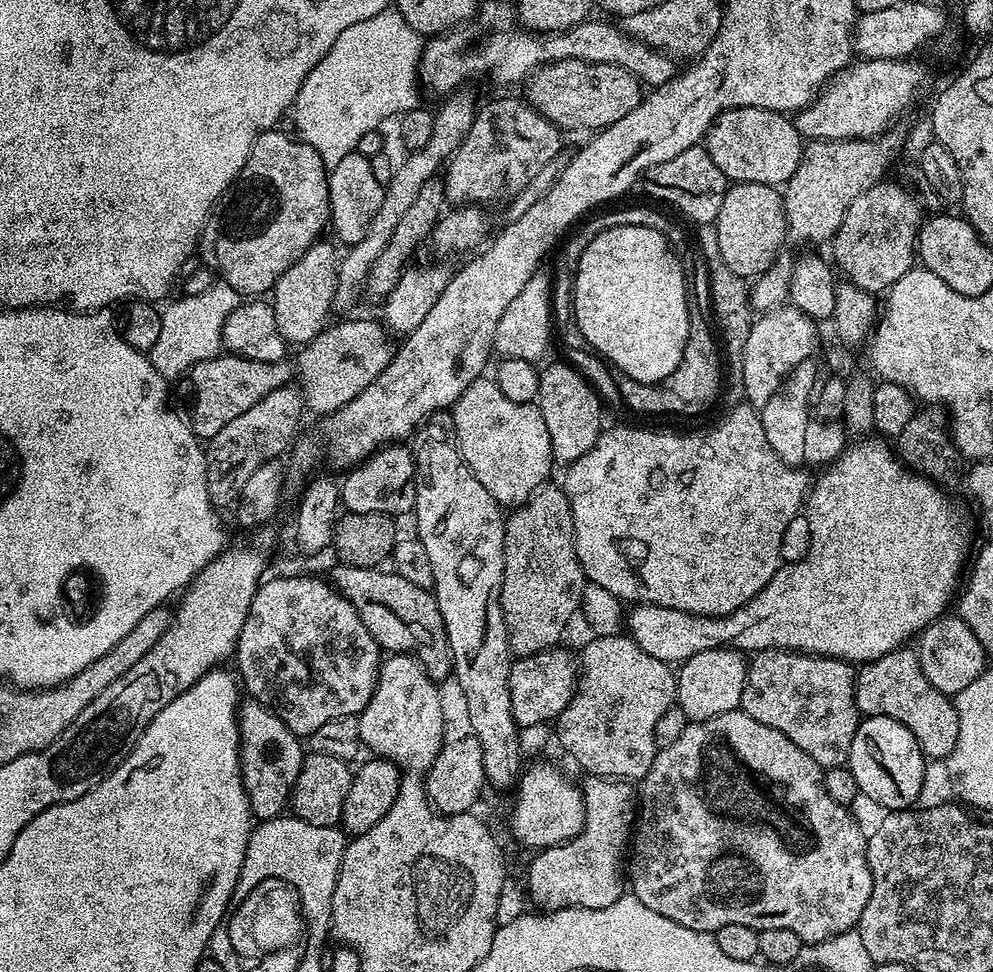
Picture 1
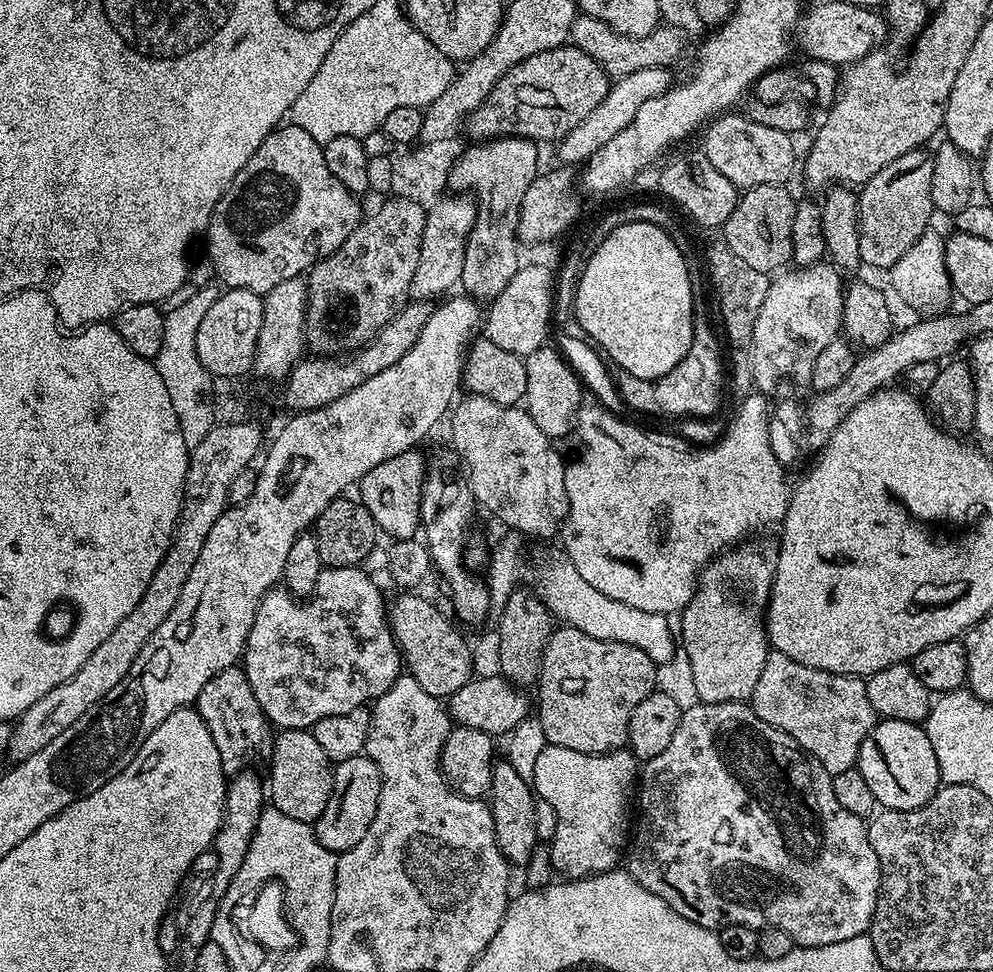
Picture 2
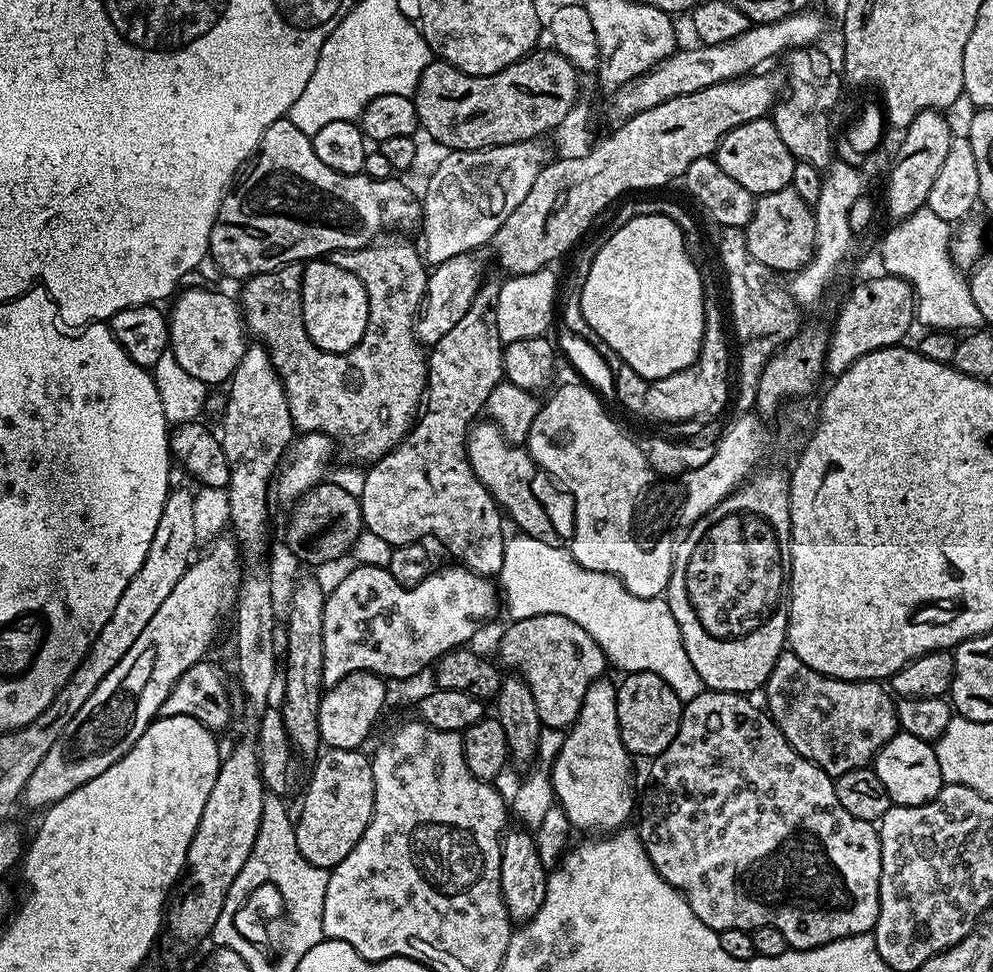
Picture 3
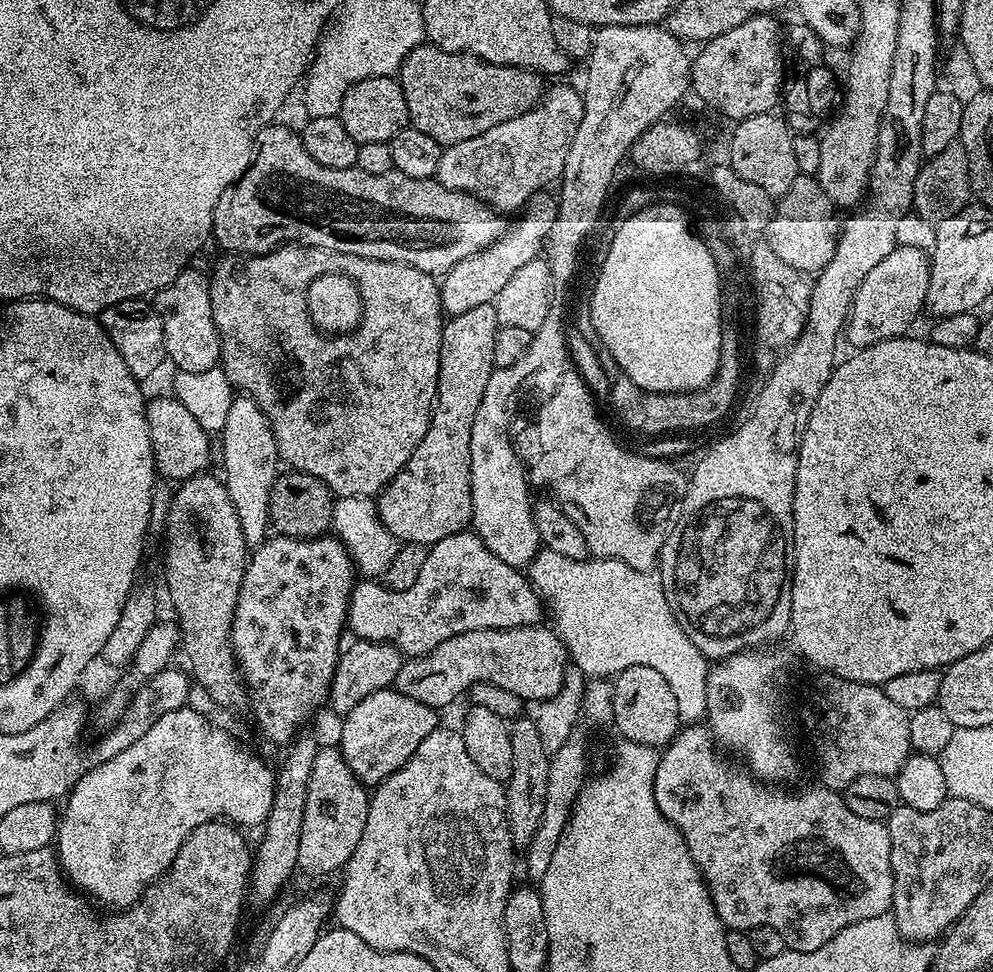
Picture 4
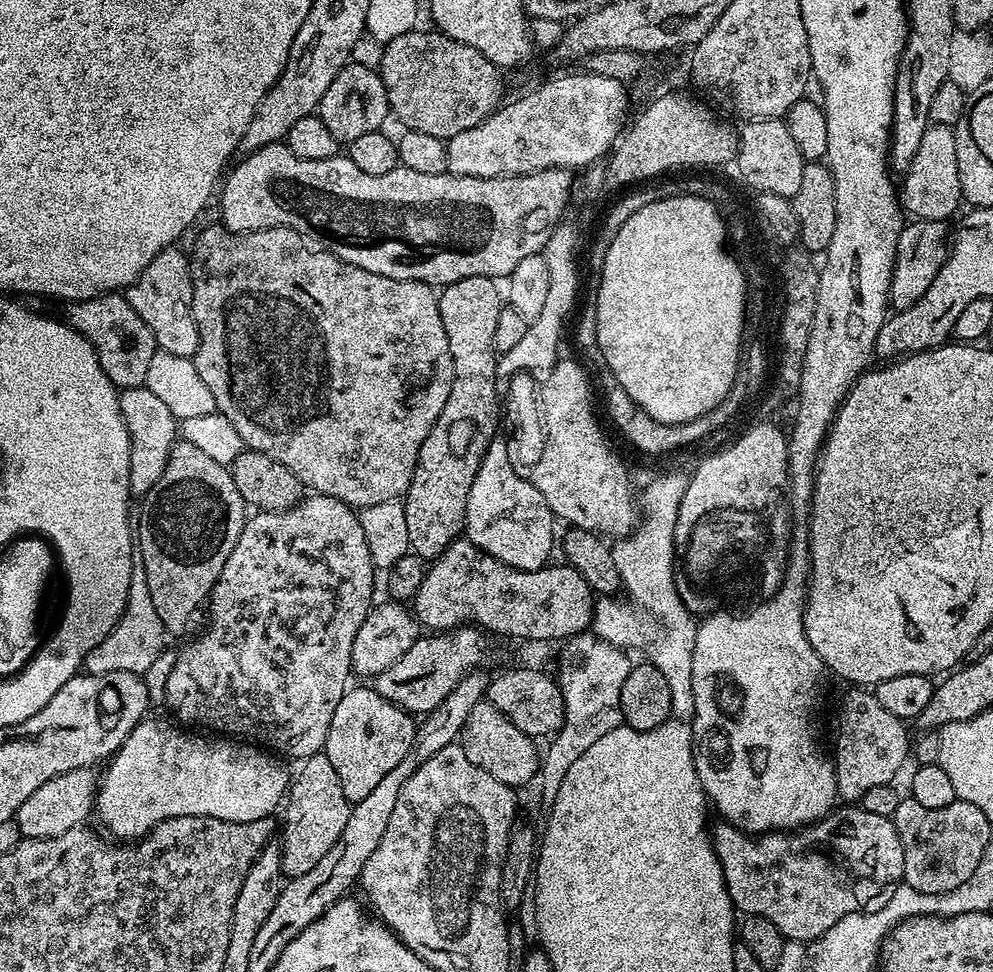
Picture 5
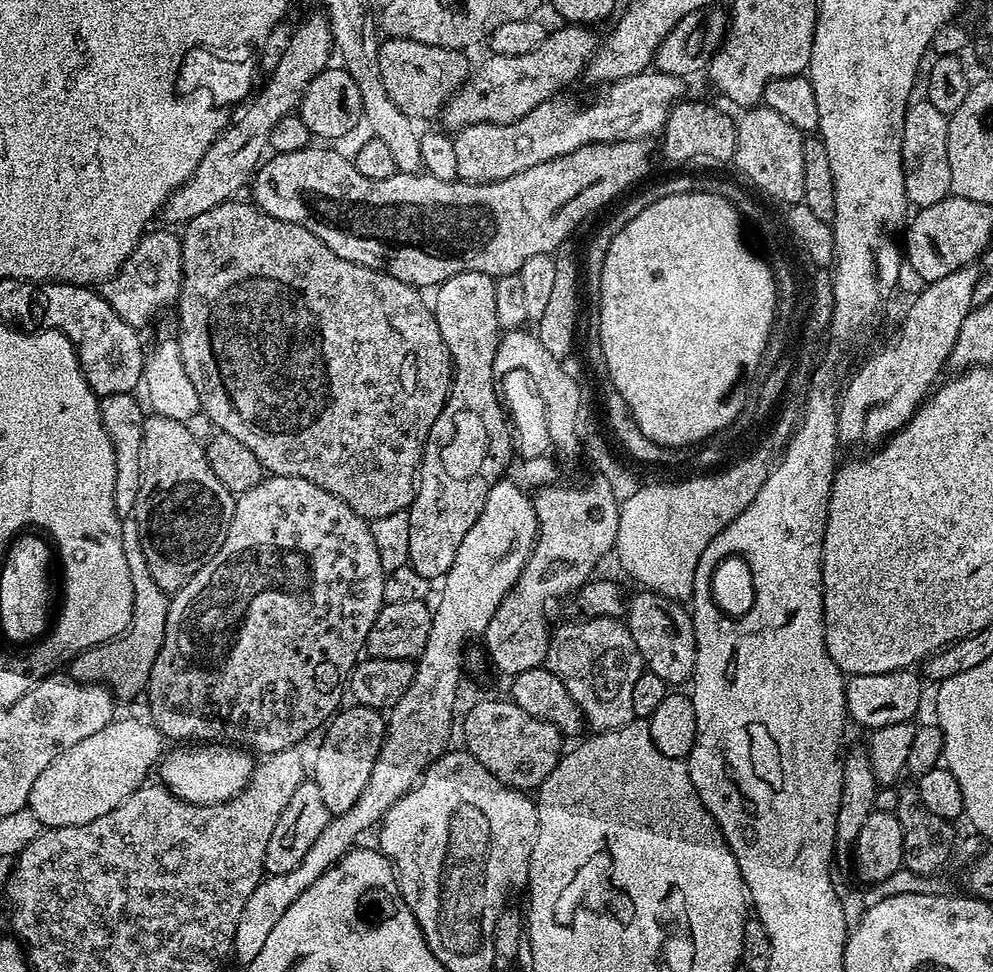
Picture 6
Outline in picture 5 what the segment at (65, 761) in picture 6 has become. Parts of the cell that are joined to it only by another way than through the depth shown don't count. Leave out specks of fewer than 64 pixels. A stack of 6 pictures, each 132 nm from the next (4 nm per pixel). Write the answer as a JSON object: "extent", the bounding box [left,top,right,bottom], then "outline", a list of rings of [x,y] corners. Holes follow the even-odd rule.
{"extent":[14,767,98,840],"outline":[[[95,767],[75,768],[66,774],[58,774],[58,778],[50,778],[50,782],[42,782],[26,802],[16,811],[14,821],[20,828],[21,837],[29,840],[38,838],[54,838],[58,834],[66,834],[66,830],[74,830],[85,823],[87,816],[91,817],[94,812],[96,802],[96,790],[98,787],[98,772]]]}

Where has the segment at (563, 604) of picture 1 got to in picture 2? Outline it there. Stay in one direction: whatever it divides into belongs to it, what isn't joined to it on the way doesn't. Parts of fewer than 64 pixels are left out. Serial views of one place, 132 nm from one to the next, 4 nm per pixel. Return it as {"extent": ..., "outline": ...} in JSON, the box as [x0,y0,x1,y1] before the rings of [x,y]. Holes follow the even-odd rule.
{"extent":[496,590,554,690],"outline":[[[517,590],[504,603],[500,616],[500,637],[496,640],[496,656],[500,659],[499,675],[521,690],[535,685],[542,670],[542,654],[548,637],[554,631],[554,617],[539,595]]]}

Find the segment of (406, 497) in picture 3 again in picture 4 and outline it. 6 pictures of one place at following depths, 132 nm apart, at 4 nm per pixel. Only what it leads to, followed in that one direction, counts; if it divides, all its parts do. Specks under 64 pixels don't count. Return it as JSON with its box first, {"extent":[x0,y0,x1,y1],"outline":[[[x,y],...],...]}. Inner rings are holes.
{"extent":[376,303,500,544],"outline":[[[495,303],[474,306],[464,314],[451,317],[444,325],[442,346],[440,347],[440,373],[436,406],[432,410],[432,421],[418,442],[418,450],[410,454],[410,462],[385,486],[376,500],[380,520],[394,534],[394,538],[405,544],[437,544],[450,534],[465,531],[472,523],[472,487],[470,486],[470,432],[474,426],[474,414],[482,402],[486,382],[494,367],[494,338],[500,327],[496,317]]]}

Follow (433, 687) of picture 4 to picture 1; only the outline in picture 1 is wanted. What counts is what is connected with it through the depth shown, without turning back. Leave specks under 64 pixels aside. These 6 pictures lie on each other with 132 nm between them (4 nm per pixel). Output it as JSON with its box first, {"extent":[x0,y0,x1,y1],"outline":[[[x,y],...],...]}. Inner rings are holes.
{"extent":[554,634,677,782],"outline":[[[617,634],[615,636],[596,636],[585,646],[581,652],[578,652],[578,683],[576,692],[572,695],[571,702],[566,706],[566,710],[562,710],[562,714],[556,717],[554,721],[554,736],[560,739],[560,744],[585,768],[589,777],[607,777],[613,780],[622,780],[629,782],[639,782],[643,780],[644,775],[650,770],[650,766],[654,762],[658,745],[656,743],[656,727],[658,726],[658,718],[662,718],[662,714],[666,714],[666,710],[670,710],[676,704],[676,678],[677,673],[674,671],[673,665],[662,662],[658,658],[650,658],[650,654],[646,654],[646,650],[642,650],[637,646],[632,637],[627,634]]]}

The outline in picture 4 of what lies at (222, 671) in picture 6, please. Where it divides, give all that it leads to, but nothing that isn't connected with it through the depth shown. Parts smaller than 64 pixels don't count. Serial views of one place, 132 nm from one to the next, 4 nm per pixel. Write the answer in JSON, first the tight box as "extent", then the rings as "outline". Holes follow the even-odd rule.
{"extent":[230,534,358,746],"outline":[[[272,534],[263,544],[251,549],[238,590],[230,643],[247,688],[250,708],[252,704],[252,716],[261,734],[270,743],[281,746],[291,744],[303,729],[300,727],[320,707],[328,704],[336,662],[342,651],[340,635],[346,632],[348,603],[357,580],[358,573],[352,563],[352,555],[344,543],[332,534],[314,536],[310,540]]]}

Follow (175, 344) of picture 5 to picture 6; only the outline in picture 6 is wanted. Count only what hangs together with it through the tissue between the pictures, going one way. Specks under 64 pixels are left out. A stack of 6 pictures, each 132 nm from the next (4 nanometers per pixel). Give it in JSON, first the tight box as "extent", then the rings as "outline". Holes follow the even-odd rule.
{"extent":[98,230,183,330],"outline":[[[149,230],[136,243],[130,258],[126,258],[123,266],[109,280],[99,285],[98,291],[102,298],[106,298],[106,302],[110,302],[110,306],[114,306],[122,322],[130,322],[130,326],[144,330],[163,308],[171,304],[173,307],[179,301],[183,281],[180,236],[172,232]]]}

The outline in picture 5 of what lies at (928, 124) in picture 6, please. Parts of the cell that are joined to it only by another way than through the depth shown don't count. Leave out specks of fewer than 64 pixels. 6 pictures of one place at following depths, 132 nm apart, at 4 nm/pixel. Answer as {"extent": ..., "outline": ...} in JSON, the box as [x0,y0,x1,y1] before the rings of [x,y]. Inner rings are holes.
{"extent":[902,124,962,221],"outline":[[[932,124],[922,134],[918,152],[914,154],[907,172],[903,173],[902,180],[902,208],[909,217],[947,221],[948,216],[955,214],[956,207],[962,204],[962,197],[958,178],[956,134],[949,125]]]}

